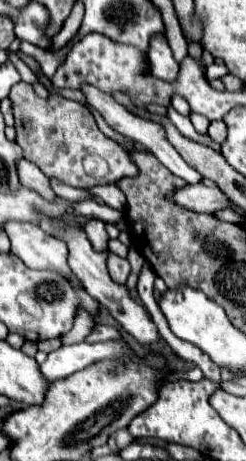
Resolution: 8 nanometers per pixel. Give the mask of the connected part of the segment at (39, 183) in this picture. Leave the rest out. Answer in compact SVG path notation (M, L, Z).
M19 159L17 161L17 173L19 173L21 185L27 185L29 189L35 189L37 193L41 193L41 197L45 197L49 201L55 199L55 193L49 187L49 177L43 175L43 171L35 163L31 163L27 159Z

